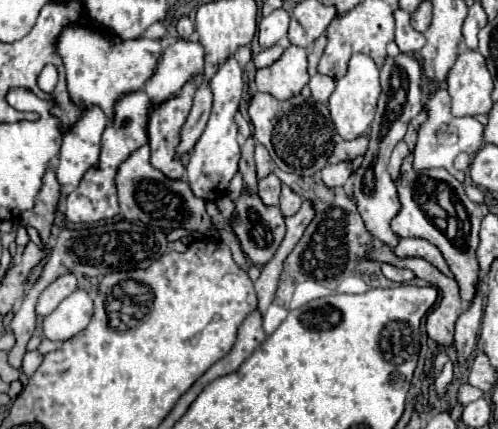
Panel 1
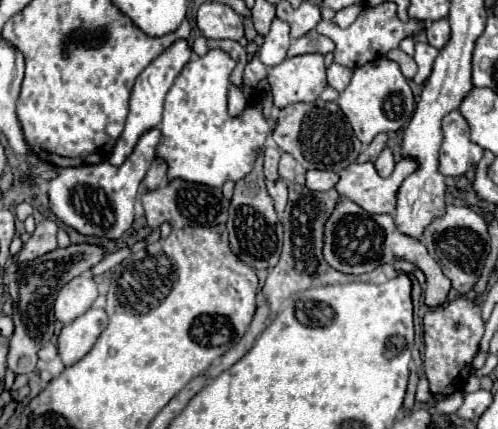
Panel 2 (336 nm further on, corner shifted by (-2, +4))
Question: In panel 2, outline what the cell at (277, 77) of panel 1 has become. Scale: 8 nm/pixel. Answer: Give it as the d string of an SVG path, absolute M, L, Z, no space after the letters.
M302 54L294 58L286 58L282 64L270 68L268 82L272 88L272 98L276 108L286 108L296 102L312 102L326 88L326 66L322 54Z

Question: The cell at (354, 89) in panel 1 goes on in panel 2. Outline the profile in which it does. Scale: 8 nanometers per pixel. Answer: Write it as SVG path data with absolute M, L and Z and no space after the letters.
M378 58L354 70L354 78L340 94L338 106L354 128L356 138L362 144L370 144L376 134L396 132L410 122L414 112L414 94L408 86L408 80L400 72L400 66L388 58Z

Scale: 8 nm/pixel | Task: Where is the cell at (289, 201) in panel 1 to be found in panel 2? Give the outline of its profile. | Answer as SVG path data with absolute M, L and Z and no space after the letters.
M276 180L276 182L266 182L266 186L268 186L268 194L272 196L272 200L274 200L274 208L276 208L276 212L280 214L282 210L284 210L284 206L286 206L286 200L288 200L288 188L286 188L286 182L282 182L282 180Z

